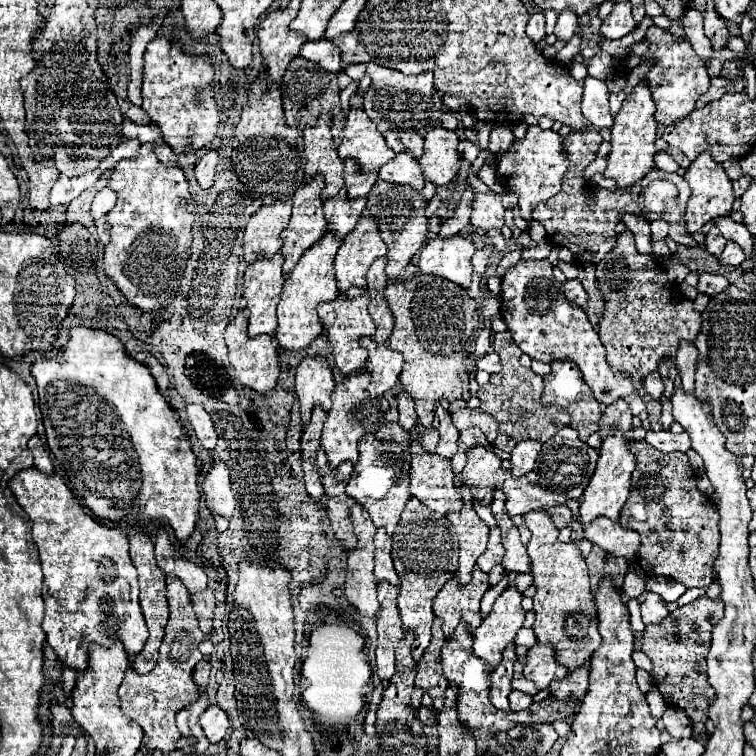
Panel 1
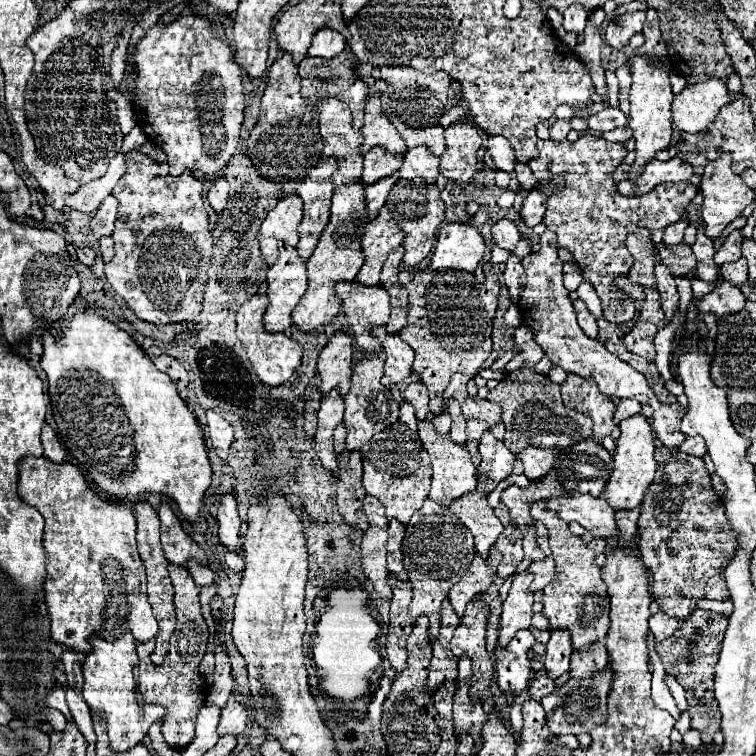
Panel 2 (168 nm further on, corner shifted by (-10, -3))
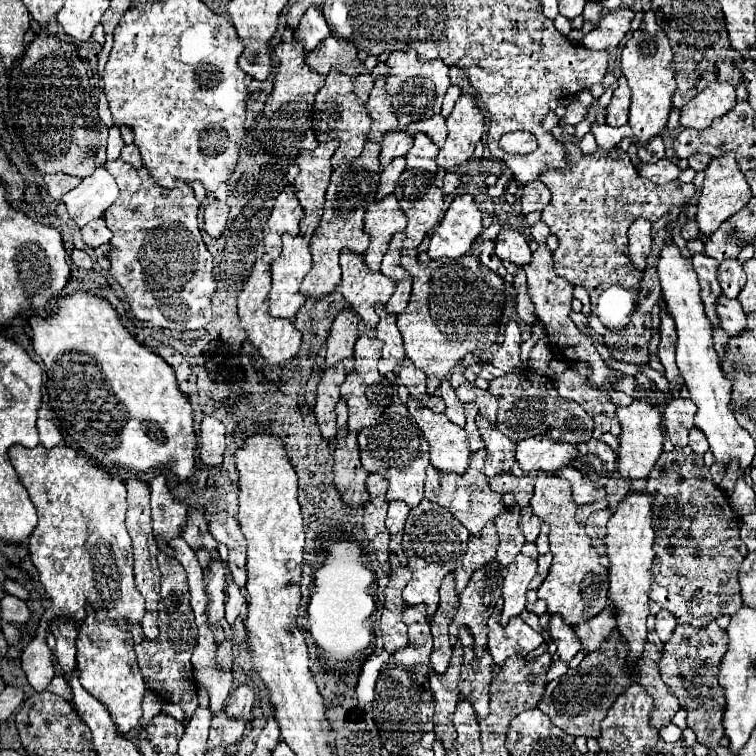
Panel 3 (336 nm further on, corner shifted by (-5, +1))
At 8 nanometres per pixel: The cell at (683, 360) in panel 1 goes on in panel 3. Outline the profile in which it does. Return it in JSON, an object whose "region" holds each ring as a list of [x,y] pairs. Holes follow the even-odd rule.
{"region":[[[723,293],[717,299],[717,317],[721,321],[721,329],[727,335],[739,335],[745,327],[745,311],[739,307],[737,299],[727,299]]]}

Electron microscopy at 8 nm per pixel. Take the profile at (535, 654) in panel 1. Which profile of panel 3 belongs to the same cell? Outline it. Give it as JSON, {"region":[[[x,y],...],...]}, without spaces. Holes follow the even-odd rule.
{"region":[[[551,615],[549,635],[551,635],[553,643],[557,645],[557,655],[559,655],[559,659],[563,663],[569,663],[573,659],[573,655],[581,649],[579,647],[579,641],[575,637],[573,627],[569,627],[567,623],[563,623],[559,615]]]}

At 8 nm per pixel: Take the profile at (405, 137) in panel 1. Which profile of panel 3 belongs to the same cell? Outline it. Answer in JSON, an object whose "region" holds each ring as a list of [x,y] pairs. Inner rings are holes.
{"region":[[[433,115],[433,117],[425,119],[425,121],[411,123],[411,125],[407,127],[407,133],[409,133],[411,137],[415,137],[417,133],[425,133],[425,135],[429,135],[429,137],[433,139],[433,143],[435,143],[437,147],[443,147],[445,137],[447,137],[445,119],[443,119],[441,115]]]}

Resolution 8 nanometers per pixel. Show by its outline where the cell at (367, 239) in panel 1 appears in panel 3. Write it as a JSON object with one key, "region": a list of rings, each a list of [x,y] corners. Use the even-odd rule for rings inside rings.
{"region":[[[387,195],[367,209],[363,229],[371,237],[371,243],[363,259],[369,271],[379,271],[381,259],[389,247],[393,233],[405,231],[405,227],[407,227],[407,217],[399,209],[395,195]]]}

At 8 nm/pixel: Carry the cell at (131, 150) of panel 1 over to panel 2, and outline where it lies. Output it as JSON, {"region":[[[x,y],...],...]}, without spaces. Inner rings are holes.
{"region":[[[118,153],[110,161],[110,169],[104,173],[104,177],[82,185],[74,195],[70,195],[66,199],[66,205],[76,211],[82,211],[86,215],[94,215],[98,211],[98,207],[102,205],[102,201],[112,193],[120,175],[124,175],[124,155],[122,153]]]}

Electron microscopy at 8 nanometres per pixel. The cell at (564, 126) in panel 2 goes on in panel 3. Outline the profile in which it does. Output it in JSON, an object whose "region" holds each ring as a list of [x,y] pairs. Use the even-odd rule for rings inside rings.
{"region":[[[577,99],[571,101],[569,107],[567,107],[565,117],[559,119],[559,125],[565,127],[565,125],[577,125],[577,123],[581,123],[581,121],[587,117],[587,109],[589,109],[589,107],[583,107]]]}

